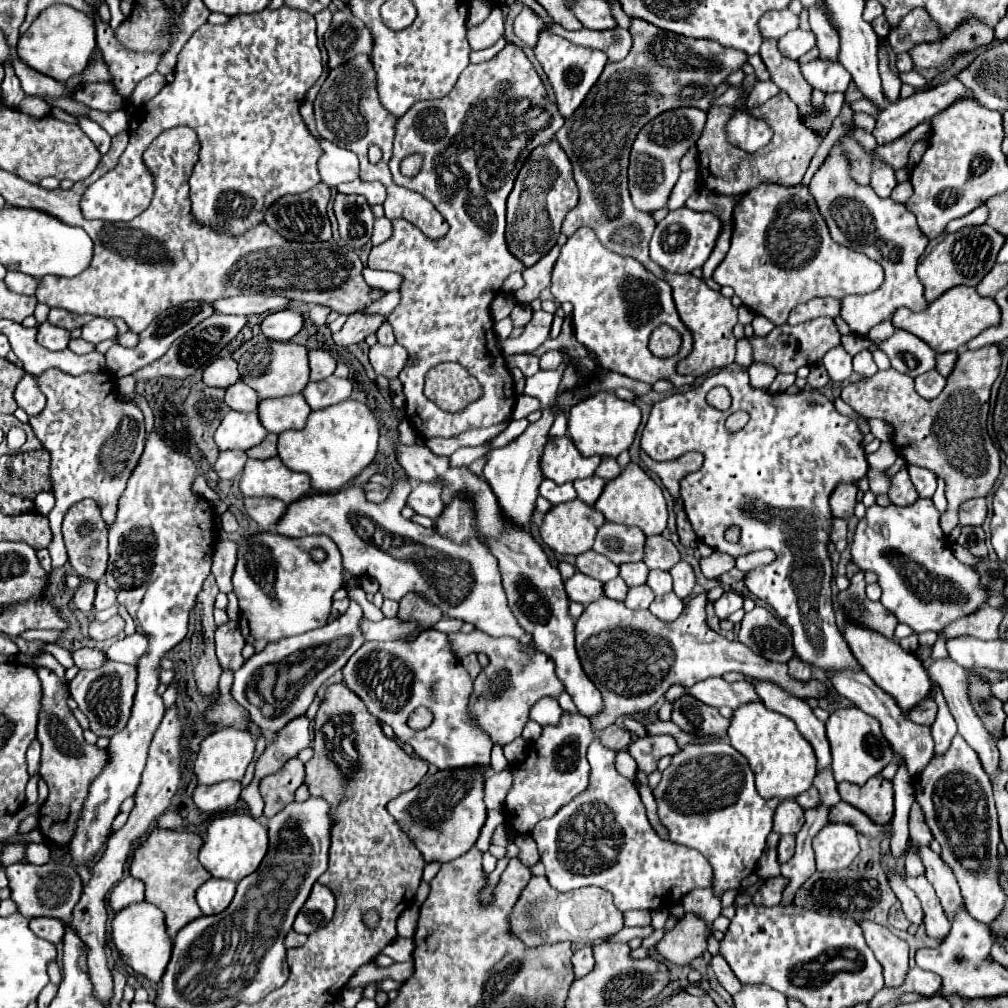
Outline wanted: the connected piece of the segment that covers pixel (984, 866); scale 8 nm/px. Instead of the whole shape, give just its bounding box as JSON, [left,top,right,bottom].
[915,734,1007,928]

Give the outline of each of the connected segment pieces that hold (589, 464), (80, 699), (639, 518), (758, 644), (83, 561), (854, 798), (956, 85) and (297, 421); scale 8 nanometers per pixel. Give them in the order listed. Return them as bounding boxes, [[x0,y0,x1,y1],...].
[[541,436,601,484],[69,660,137,736],[595,464,667,536],[739,606,793,662],[63,500,107,582],[841,776,893,824],[873,78,971,144],[259,394,311,434]]

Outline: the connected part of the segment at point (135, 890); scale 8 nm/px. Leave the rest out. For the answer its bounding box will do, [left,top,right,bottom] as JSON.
[109,876,145,912]

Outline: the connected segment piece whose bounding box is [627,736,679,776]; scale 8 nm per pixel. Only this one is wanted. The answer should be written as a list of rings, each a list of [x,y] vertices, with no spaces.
[[[647,736],[629,744],[627,752],[635,758],[637,768],[649,776],[657,770],[657,762],[667,754],[677,754],[677,742],[671,736]]]

